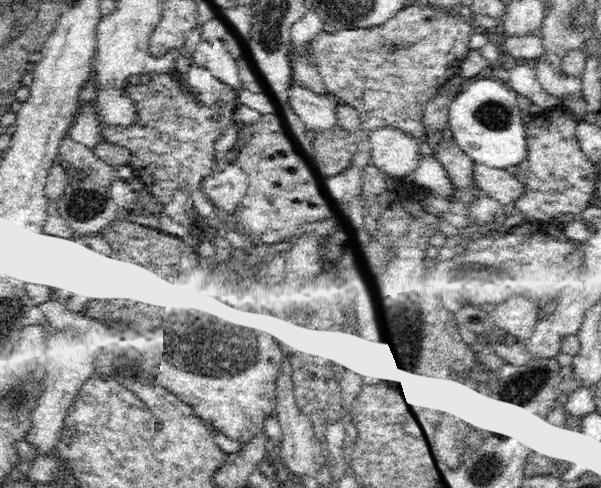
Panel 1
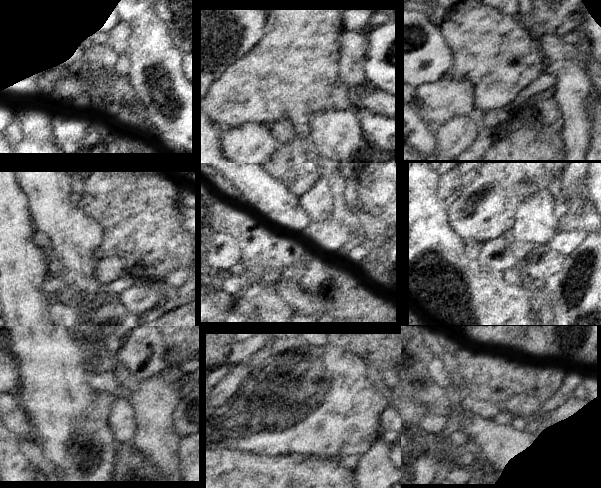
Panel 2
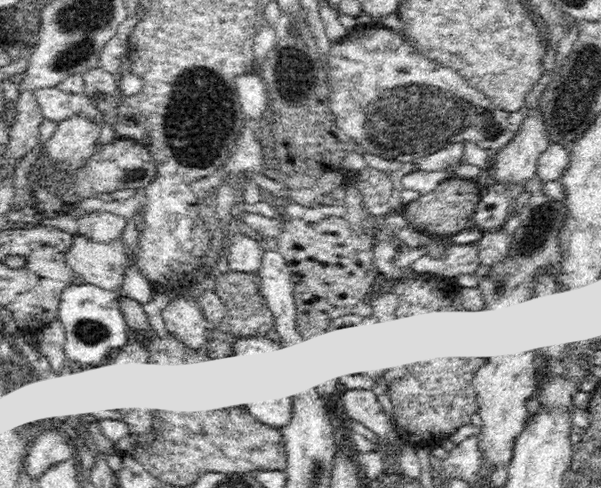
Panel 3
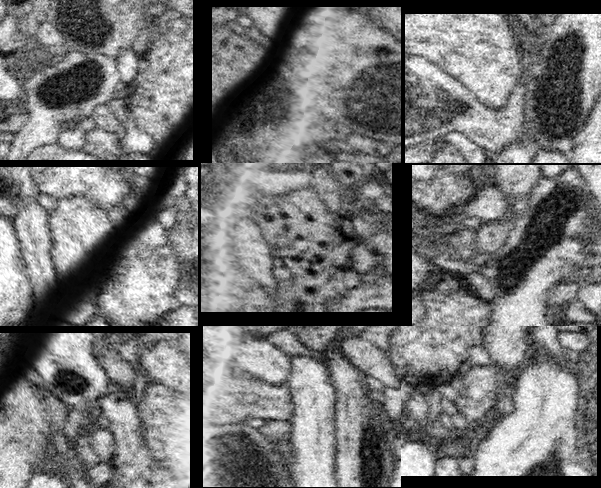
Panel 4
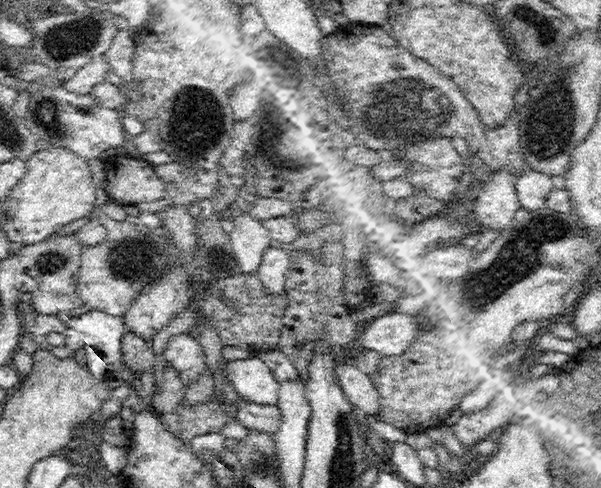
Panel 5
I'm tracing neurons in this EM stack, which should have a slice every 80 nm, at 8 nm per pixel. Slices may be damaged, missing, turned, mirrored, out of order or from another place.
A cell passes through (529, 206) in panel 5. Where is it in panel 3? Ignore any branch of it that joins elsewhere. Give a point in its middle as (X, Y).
(553, 162)

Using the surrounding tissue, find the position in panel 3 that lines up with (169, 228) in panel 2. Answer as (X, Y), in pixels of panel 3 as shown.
(406, 304)

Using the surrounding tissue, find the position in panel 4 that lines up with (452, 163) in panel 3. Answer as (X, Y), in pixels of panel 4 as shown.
(442, 157)

